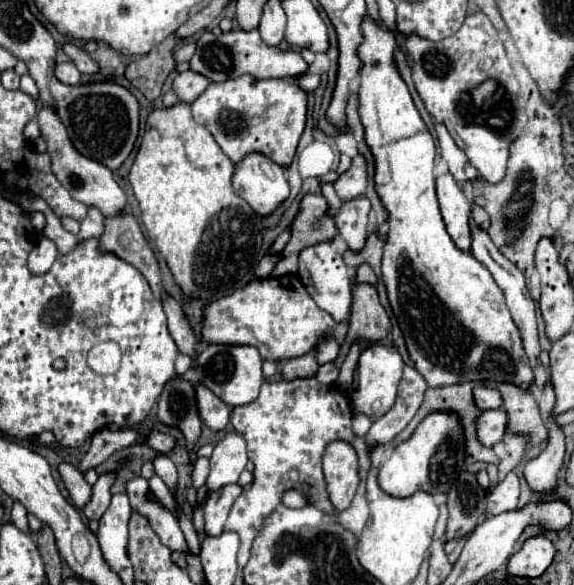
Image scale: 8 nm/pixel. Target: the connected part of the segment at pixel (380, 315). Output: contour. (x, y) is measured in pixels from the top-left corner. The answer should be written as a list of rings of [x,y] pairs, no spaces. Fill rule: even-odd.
[[[352,284],[352,316],[350,328],[344,344],[340,346],[340,354],[334,364],[342,366],[350,346],[356,340],[378,342],[386,338],[390,332],[390,318],[386,310],[380,306],[378,292],[370,284]]]

